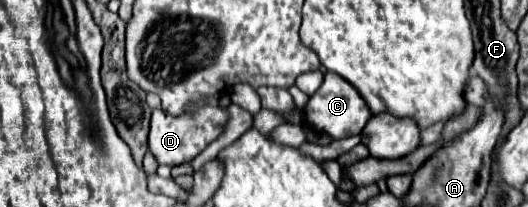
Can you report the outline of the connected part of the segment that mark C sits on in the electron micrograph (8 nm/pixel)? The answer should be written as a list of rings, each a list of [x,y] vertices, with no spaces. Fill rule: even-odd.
[[[326,73],[322,87],[306,103],[304,117],[312,129],[328,133],[328,135],[332,135],[332,139],[344,139],[344,137],[358,135],[364,129],[366,121],[372,117],[372,111],[368,109],[364,99],[358,95],[358,91],[346,79],[342,79],[336,73]]]

